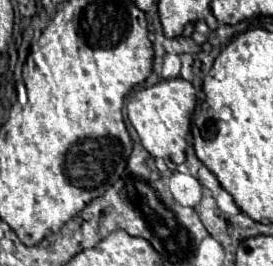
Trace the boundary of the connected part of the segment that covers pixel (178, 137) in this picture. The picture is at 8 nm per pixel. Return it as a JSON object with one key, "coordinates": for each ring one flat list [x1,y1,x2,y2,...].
{"coordinates":[[177,77,177,79,165,79,149,89,139,89,129,97,127,103,127,117,135,131,139,133,139,139,143,147,153,155,161,159,169,159,173,163,185,161,185,149,187,149,187,133,191,127,191,115,197,105,197,91,195,87]]}

